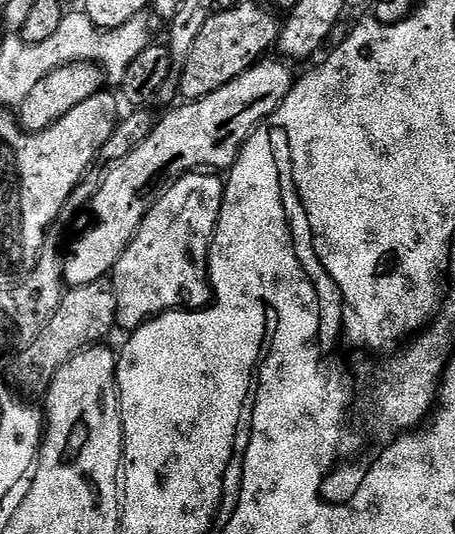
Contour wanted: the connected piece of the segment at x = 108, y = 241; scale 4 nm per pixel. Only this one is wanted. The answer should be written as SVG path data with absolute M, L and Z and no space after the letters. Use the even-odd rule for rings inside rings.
M261 59L248 68L245 73L238 75L226 87L214 91L197 101L190 101L181 104L181 109L172 107L167 110L164 118L157 120L153 124L148 138L126 159L115 162L111 166L112 170L104 173L104 182L98 187L98 195L94 195L90 206L90 213L96 216L96 222L92 229L88 229L72 245L72 250L64 257L64 284L68 287L82 287L86 283L94 283L98 279L108 277L112 268L118 263L118 259L126 251L126 247L134 238L136 232L140 230L141 223L146 219L146 215L154 207L154 203L163 193L172 186L179 177L186 173L197 171L227 171L236 162L236 156L244 148L248 141L248 136L269 117L284 102L286 95L294 84L294 73L287 69L285 62L280 59L268 61Z

